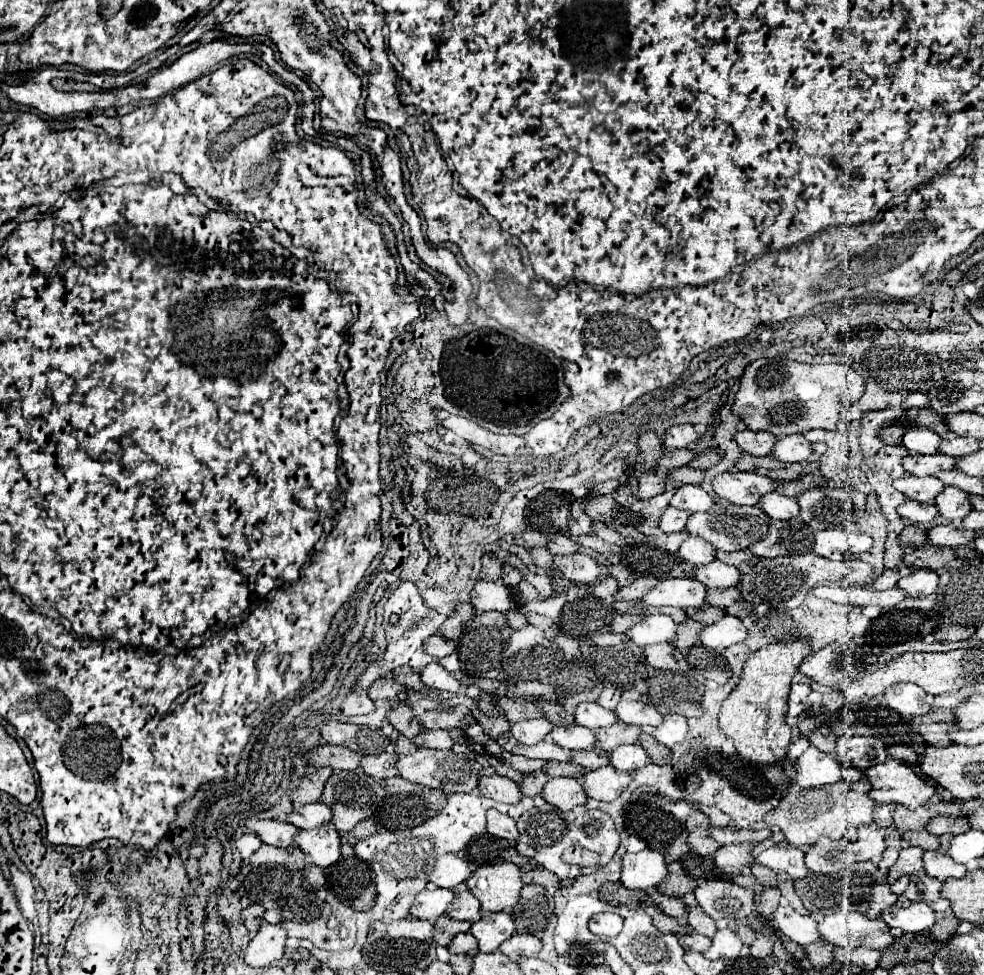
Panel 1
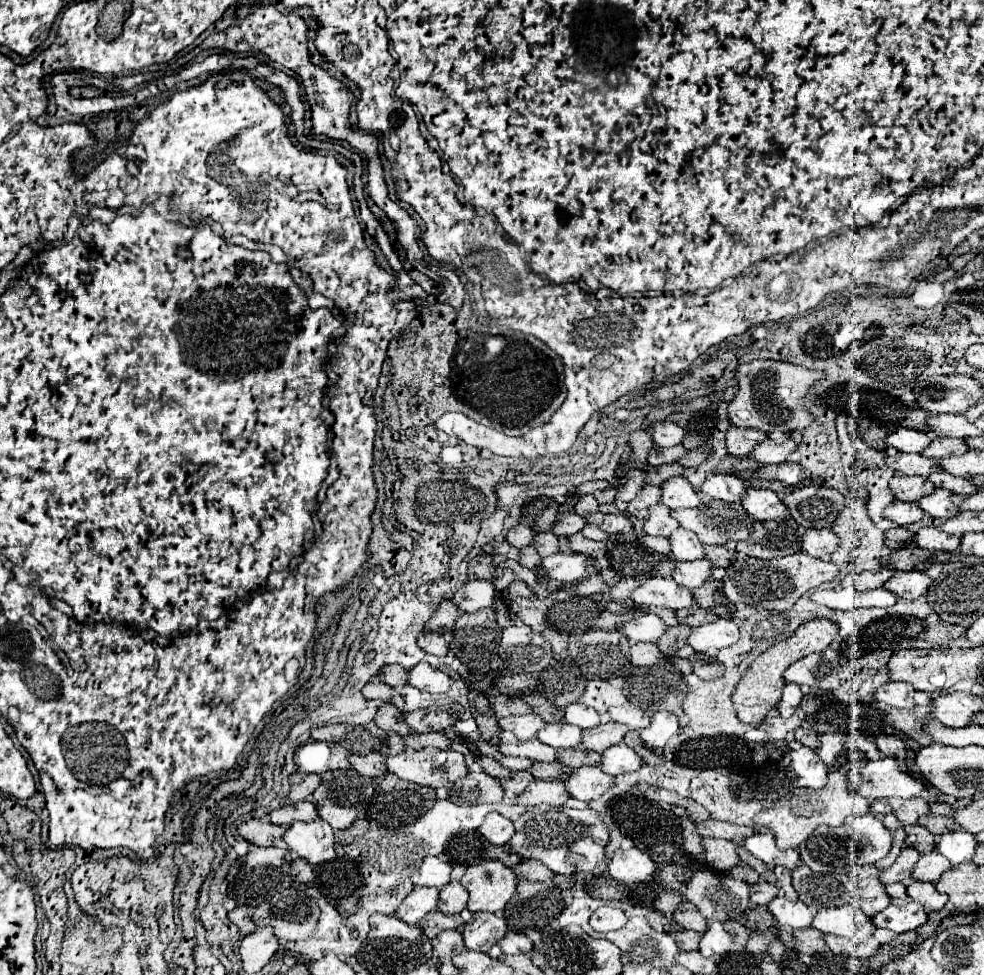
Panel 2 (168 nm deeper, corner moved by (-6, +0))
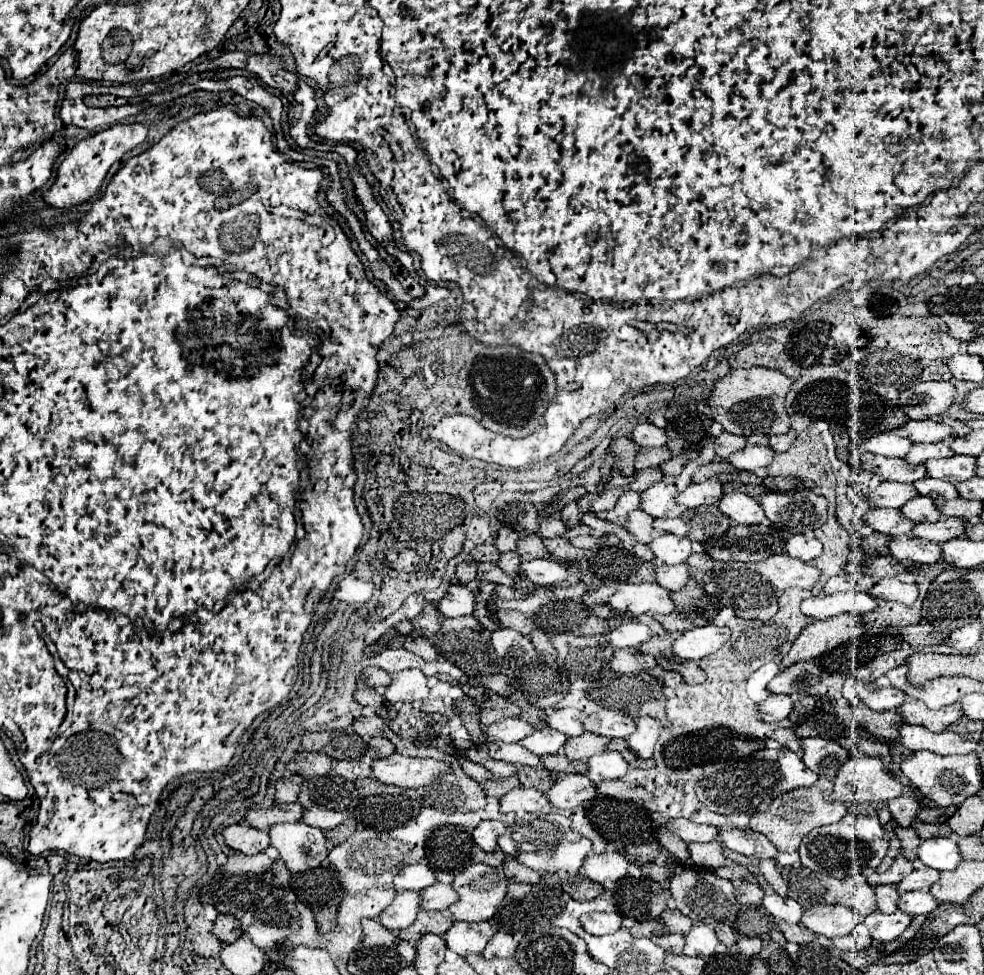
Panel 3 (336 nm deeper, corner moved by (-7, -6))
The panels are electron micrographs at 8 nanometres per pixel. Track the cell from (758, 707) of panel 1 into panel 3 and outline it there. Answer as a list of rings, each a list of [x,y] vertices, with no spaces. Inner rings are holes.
[[[843,613],[837,617],[829,617],[823,621],[809,623],[801,635],[795,639],[791,651],[785,655],[781,669],[789,667],[791,663],[819,657],[829,649],[835,649],[837,645],[857,637],[861,633],[861,627],[865,625],[863,617],[857,613]]]

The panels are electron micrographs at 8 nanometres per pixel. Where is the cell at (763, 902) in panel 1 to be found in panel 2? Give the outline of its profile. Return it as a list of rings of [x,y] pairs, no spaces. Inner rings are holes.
[[[760,879],[758,883],[749,884],[750,901],[752,903],[756,903],[756,905],[768,905],[774,897],[778,897],[780,895],[780,889],[776,887],[776,885],[772,885],[772,883],[768,883],[768,881],[764,881],[764,879]]]

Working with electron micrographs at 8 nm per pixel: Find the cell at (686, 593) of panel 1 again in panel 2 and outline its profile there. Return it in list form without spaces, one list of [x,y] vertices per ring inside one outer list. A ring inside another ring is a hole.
[[[664,577],[648,579],[646,583],[642,583],[632,593],[632,599],[640,607],[658,605],[658,607],[670,607],[674,611],[690,609],[694,605],[692,591],[682,587],[682,585],[676,585],[676,581],[672,577],[668,577],[668,579],[664,579]]]

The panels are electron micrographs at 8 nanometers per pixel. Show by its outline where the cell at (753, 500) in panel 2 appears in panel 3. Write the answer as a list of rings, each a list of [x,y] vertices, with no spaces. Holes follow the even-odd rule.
[[[727,493],[717,501],[717,509],[727,515],[733,523],[755,525],[765,521],[763,509],[757,505],[757,499],[745,493]]]

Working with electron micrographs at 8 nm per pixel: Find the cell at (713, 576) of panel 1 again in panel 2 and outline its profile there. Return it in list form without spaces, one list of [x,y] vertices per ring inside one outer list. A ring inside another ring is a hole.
[[[698,559],[692,563],[678,563],[676,571],[672,573],[672,579],[678,585],[684,585],[688,589],[698,589],[710,577],[712,577],[712,563],[708,559]]]

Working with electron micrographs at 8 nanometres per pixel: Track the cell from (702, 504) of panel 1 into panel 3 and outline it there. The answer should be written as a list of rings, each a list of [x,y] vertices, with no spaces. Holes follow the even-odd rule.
[[[659,481],[641,493],[641,505],[639,507],[641,507],[641,511],[649,513],[651,517],[661,517],[661,519],[681,515],[681,509],[673,501],[677,493],[679,491],[673,483]]]

